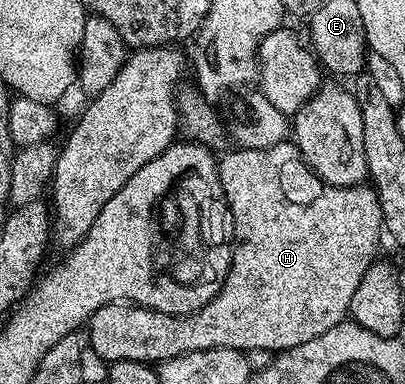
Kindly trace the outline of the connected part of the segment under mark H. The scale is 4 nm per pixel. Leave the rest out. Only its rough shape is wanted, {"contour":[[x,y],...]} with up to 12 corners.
{"contour":[[291,140],[220,157],[236,241],[186,316],[97,308],[109,364],[282,352],[348,317],[374,189]]}

